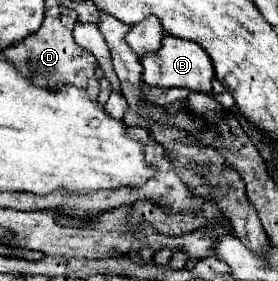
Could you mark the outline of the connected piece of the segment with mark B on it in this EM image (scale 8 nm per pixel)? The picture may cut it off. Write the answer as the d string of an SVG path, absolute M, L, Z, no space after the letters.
M166 35L162 39L162 49L158 53L142 57L140 63L144 67L144 71L142 71L144 83L148 83L152 87L186 87L190 91L212 93L214 65L208 59L208 53L194 41L176 39L172 35Z

